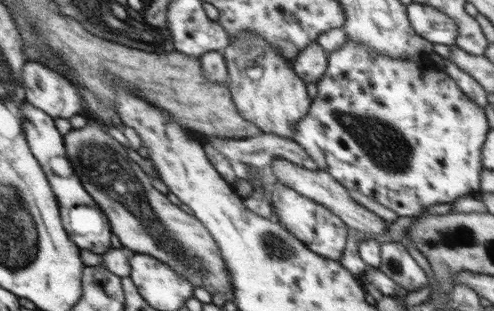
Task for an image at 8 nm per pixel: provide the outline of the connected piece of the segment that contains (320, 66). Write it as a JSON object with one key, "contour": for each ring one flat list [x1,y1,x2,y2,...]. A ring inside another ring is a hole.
{"contour":[[316,42,298,53,292,60,292,67,305,84,317,84,326,70,328,59,328,54]]}

